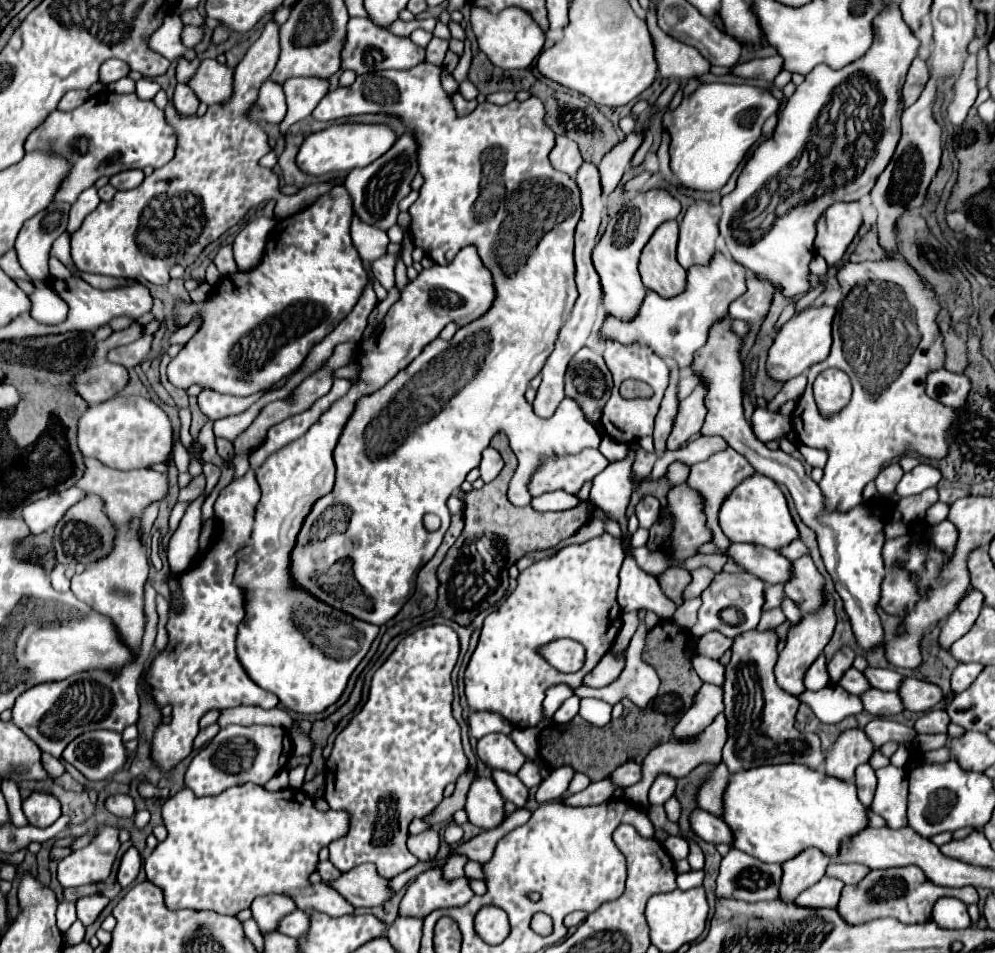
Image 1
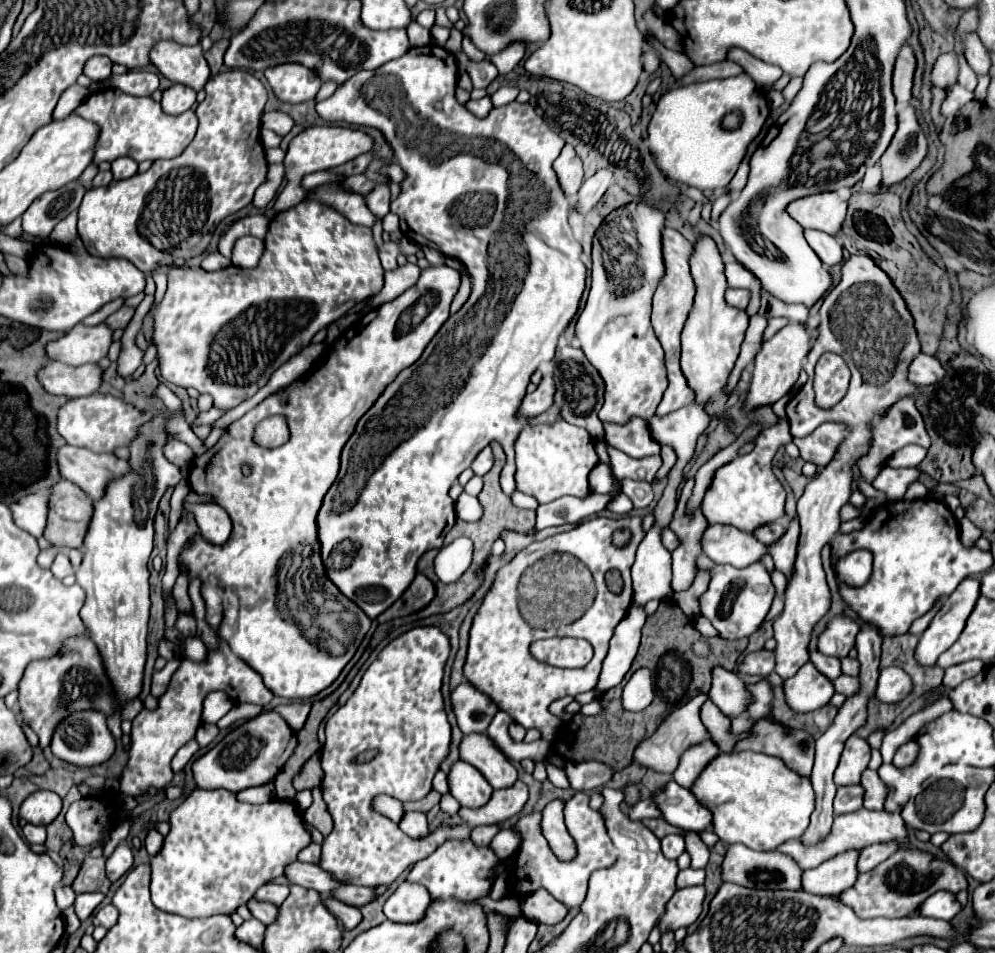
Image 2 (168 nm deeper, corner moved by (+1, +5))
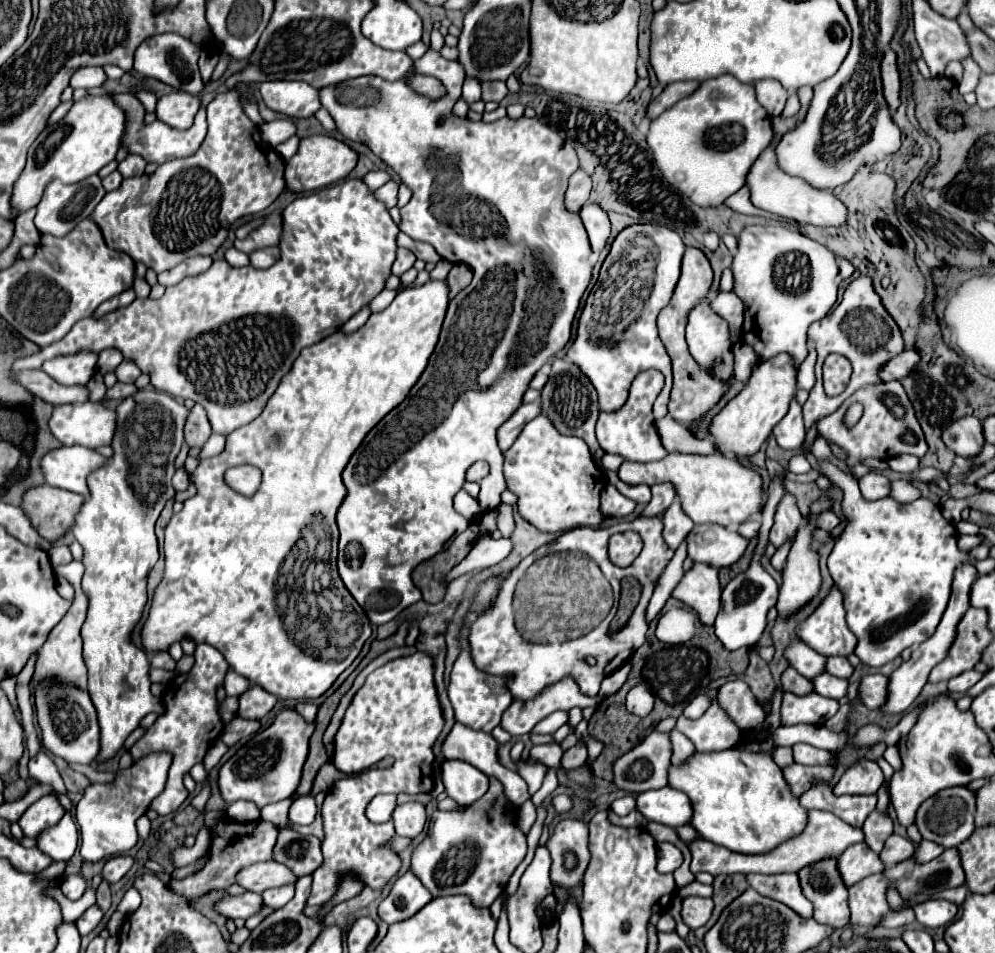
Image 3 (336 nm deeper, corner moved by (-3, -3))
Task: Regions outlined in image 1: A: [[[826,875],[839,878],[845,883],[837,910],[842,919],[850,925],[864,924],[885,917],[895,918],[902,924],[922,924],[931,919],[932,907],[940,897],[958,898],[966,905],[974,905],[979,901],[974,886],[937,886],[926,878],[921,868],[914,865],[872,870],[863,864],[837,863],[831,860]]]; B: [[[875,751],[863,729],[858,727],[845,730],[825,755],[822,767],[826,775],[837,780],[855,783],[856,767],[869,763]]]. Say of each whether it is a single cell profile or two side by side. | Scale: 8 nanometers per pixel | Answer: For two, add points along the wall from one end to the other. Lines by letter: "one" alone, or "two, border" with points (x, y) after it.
A: two, border (870, 868), (857, 883), (845, 885)
B: one

